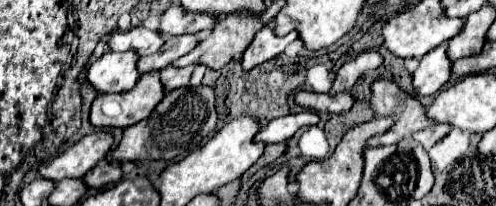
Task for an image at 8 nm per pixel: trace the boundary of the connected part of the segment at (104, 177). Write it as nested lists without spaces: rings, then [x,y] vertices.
[[[103,161],[99,163],[97,167],[93,167],[85,177],[83,181],[89,185],[89,187],[95,187],[95,189],[101,189],[109,183],[117,183],[121,181],[123,177],[123,169],[121,169],[121,163],[117,161]]]

